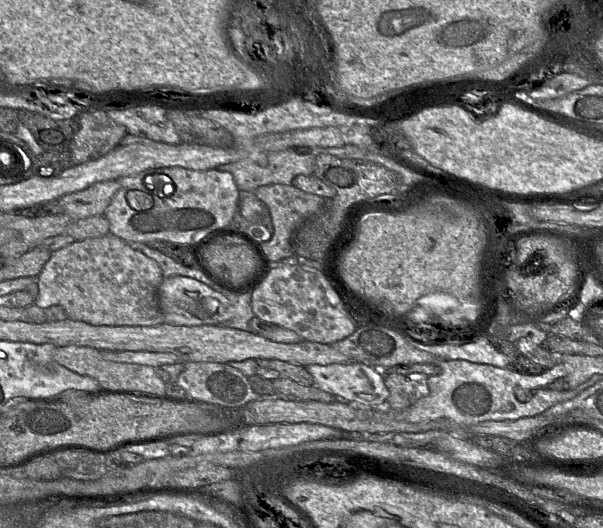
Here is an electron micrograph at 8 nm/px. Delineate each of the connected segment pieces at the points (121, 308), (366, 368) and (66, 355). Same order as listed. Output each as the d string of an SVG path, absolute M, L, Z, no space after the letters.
M108 233L101 237L77 240L53 251L37 277L39 294L34 304L41 308L60 305L69 319L95 326L156 326L164 323L158 304L158 288L163 278L155 260L130 247L127 241Z
M361 362L312 364L306 369L313 376L314 385L336 399L378 405L389 398L384 372L370 365Z
M68 345L56 347L54 359L67 369L96 379L102 388L126 391L141 391L147 394L166 394L166 384L157 375L154 367L134 363L116 363L103 358L95 348Z

